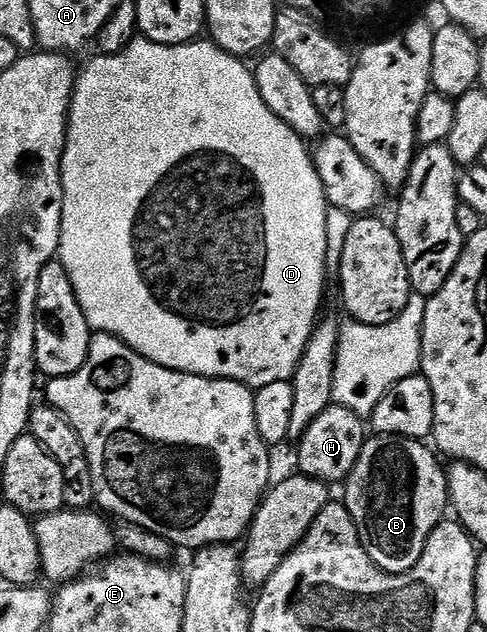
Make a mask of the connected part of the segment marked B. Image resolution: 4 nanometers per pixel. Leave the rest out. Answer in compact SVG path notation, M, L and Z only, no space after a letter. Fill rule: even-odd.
M373 435L365 439L364 448L343 485L342 503L358 530L361 546L381 570L390 574L402 574L416 565L418 558L422 558L422 550L430 534L445 519L450 508L445 469L442 464L440 468L436 461L437 453L431 447L428 449L428 446L418 440L407 440L405 436Z

